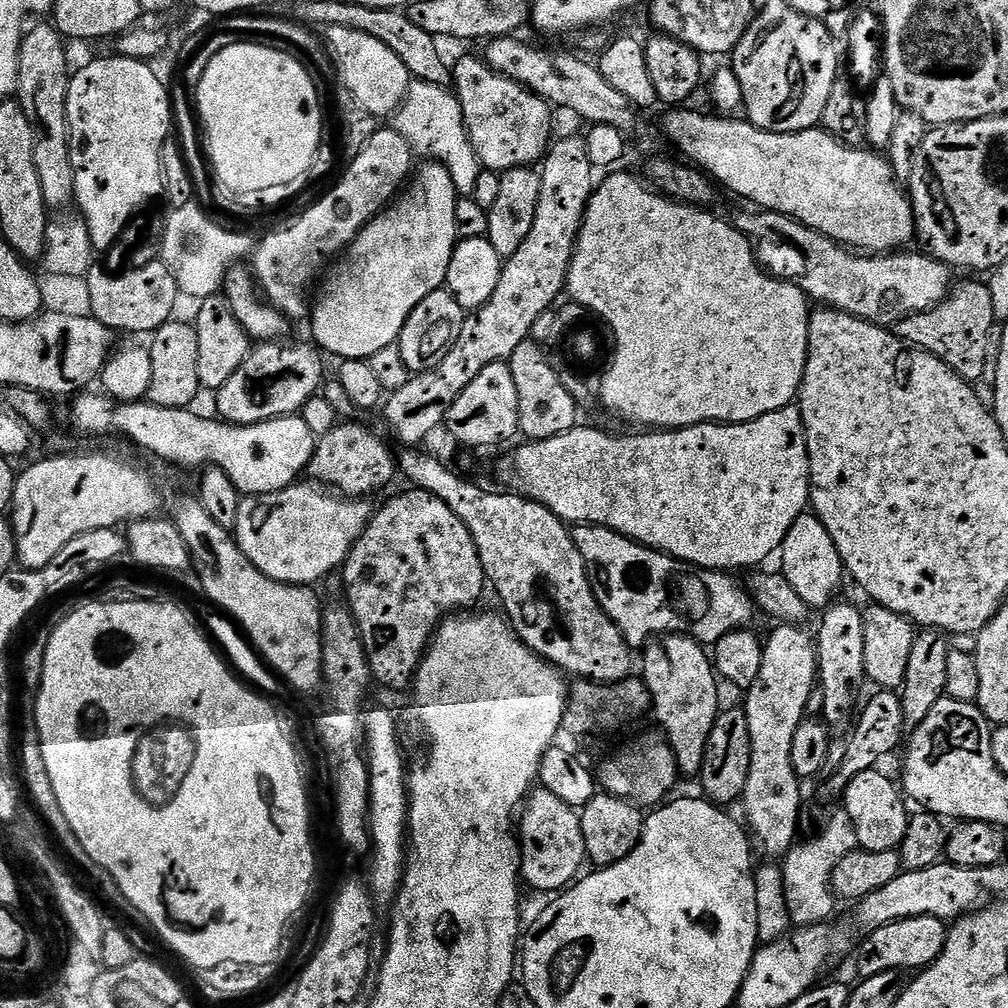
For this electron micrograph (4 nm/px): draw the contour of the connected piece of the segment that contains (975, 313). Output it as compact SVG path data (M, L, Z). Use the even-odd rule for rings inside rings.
M968 279L972 280L964 280L961 284L959 281L942 303L935 304L933 308L925 312L919 312L918 314L899 320L894 326L894 331L905 344L913 348L921 348L923 352L934 354L939 360L946 362L946 366L950 366L964 380L980 382L985 369L985 353L990 328L994 326L997 319L994 314L994 302L990 302L990 290L987 283L981 282L979 284L976 281L979 279Z

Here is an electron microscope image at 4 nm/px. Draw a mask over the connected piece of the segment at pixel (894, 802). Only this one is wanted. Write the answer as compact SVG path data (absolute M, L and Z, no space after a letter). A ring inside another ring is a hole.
M874 771L858 774L858 778L854 778L846 786L842 803L842 811L848 815L848 821L854 826L856 843L863 851L895 852L899 849L902 838L906 838L910 808L907 808L909 805L895 779Z

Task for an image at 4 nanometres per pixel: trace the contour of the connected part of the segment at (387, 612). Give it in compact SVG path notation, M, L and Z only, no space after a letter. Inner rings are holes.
M412 488L407 491L390 497L381 508L377 507L373 511L371 520L369 520L368 525L364 528L364 533L358 537L356 544L350 550L350 554L344 559L342 565L342 573L344 572L344 592L348 595L348 602L346 604L353 618L356 620L361 641L364 643L365 654L368 656L371 679L376 684L385 684L388 688L404 689L407 689L411 685L418 666L424 658L424 653L427 652L428 645L432 637L436 634L436 629L440 627L445 617L455 613L457 610L471 609L468 607L471 604L479 602L484 588L486 592L486 581L484 571L482 570L482 562L478 558L478 550L474 546L474 538L470 538L470 530L466 530L466 526L462 526L462 518L458 518L458 514L454 514L454 510L450 510L450 506L446 506L446 502L434 498L429 492L423 492L420 488Z

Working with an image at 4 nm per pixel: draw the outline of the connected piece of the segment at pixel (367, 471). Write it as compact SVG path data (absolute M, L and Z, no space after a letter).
M340 422L334 430L319 437L316 449L306 469L313 481L342 490L348 498L368 498L375 488L384 488L398 476L398 460L380 436L375 436L361 422Z

